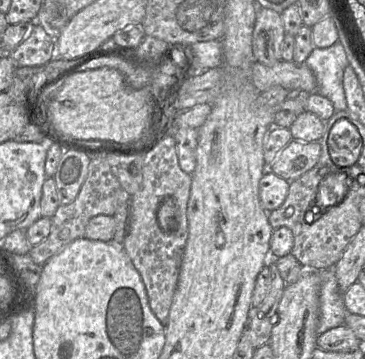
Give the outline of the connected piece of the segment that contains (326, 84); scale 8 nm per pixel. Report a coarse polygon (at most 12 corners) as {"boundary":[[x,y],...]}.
{"boundary":[[342,44],[314,48],[305,63],[316,92],[347,110]]}

